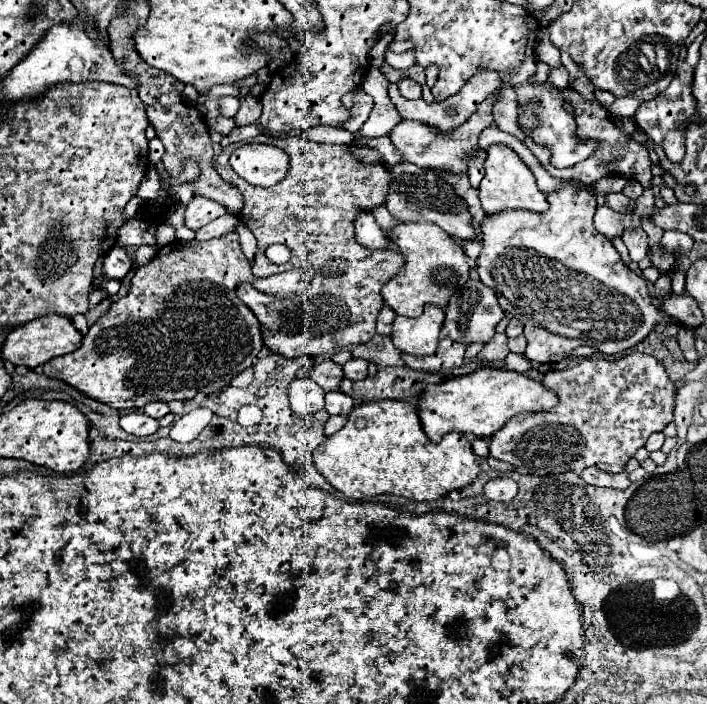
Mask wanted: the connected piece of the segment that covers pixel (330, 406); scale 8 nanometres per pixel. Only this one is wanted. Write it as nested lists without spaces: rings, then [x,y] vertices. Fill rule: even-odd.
[[[339,390],[335,392],[327,392],[325,394],[325,410],[329,414],[339,414],[339,416],[349,416],[351,408],[355,406],[355,400]]]

